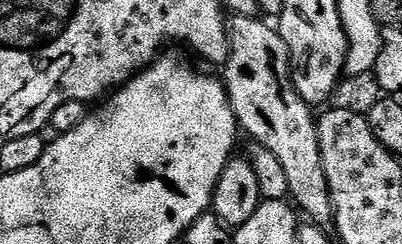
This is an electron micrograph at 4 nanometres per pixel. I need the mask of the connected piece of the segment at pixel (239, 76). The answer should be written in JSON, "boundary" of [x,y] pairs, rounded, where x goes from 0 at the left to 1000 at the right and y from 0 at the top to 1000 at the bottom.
{"boundary":[[[639,70],[577,74],[570,102],[570,234],[555,270],[555,328],[560,365],[570,381],[570,418],[590,475],[590,508],[632,566],[637,590],[649,594],[704,680],[714,717],[719,807],[734,828],[736,852],[759,873],[781,922],[818,930],[831,918],[828,836],[813,766],[813,717],[803,717],[803,652],[794,635],[794,553],[789,549],[789,480],[781,451],[734,373],[729,352],[729,266],[719,250],[714,176],[704,176],[697,131],[669,102],[672,90]]]}

